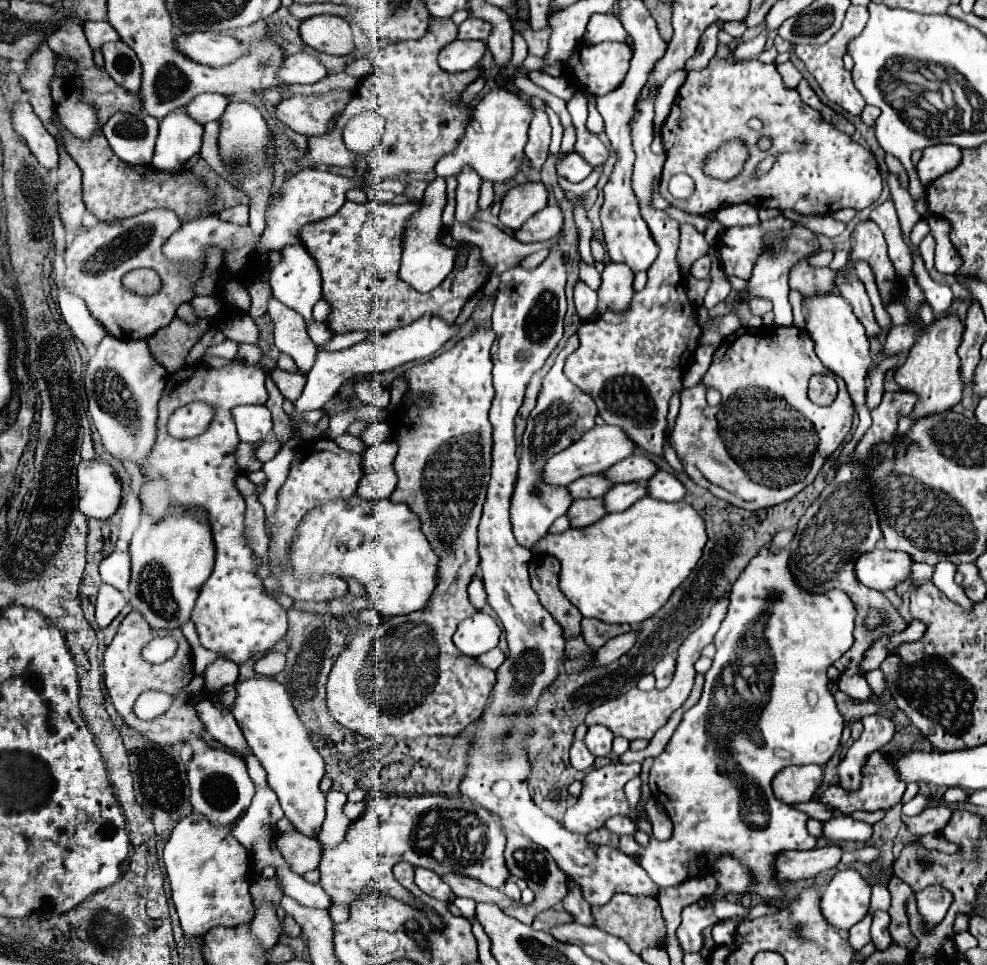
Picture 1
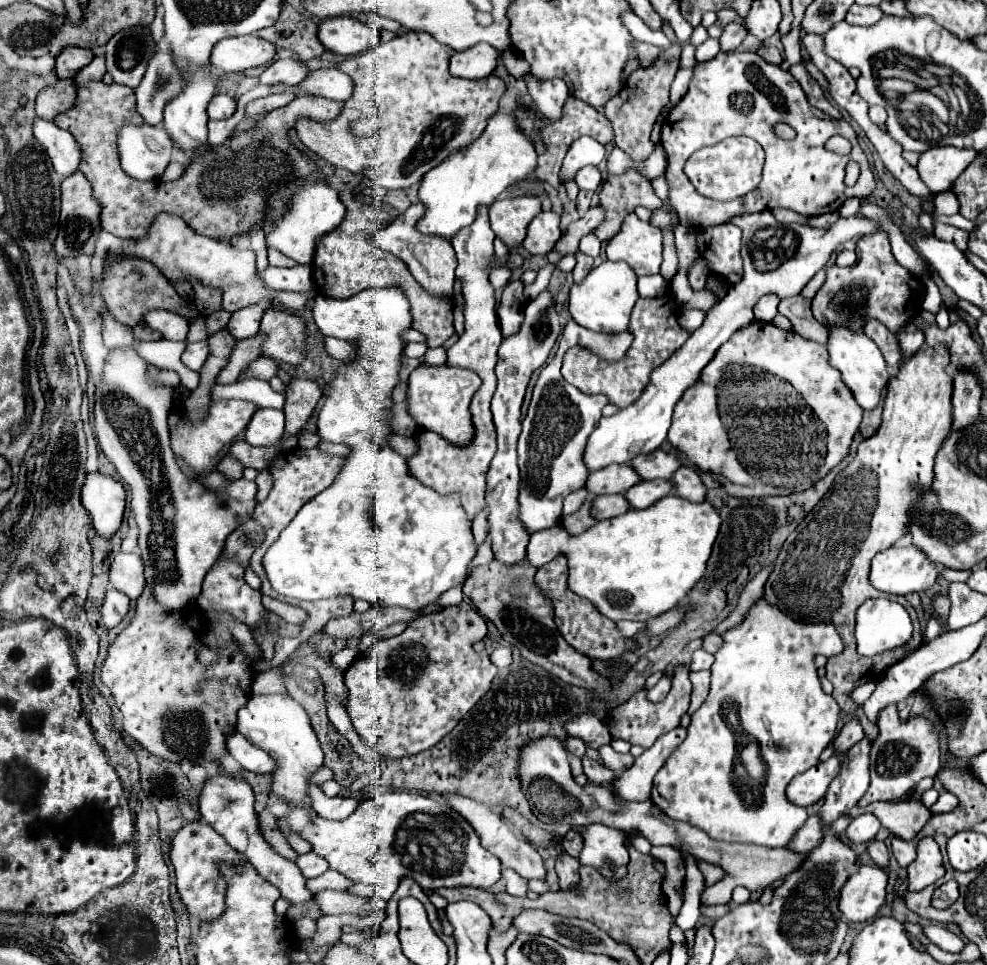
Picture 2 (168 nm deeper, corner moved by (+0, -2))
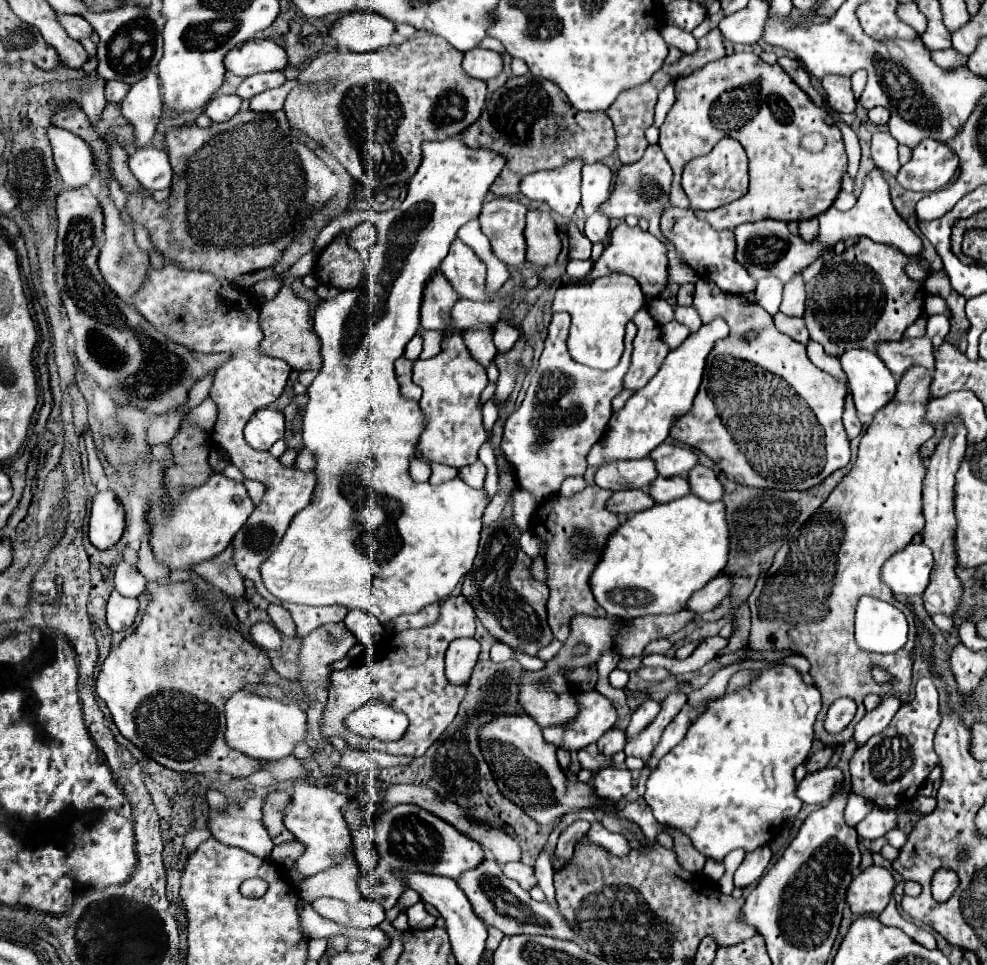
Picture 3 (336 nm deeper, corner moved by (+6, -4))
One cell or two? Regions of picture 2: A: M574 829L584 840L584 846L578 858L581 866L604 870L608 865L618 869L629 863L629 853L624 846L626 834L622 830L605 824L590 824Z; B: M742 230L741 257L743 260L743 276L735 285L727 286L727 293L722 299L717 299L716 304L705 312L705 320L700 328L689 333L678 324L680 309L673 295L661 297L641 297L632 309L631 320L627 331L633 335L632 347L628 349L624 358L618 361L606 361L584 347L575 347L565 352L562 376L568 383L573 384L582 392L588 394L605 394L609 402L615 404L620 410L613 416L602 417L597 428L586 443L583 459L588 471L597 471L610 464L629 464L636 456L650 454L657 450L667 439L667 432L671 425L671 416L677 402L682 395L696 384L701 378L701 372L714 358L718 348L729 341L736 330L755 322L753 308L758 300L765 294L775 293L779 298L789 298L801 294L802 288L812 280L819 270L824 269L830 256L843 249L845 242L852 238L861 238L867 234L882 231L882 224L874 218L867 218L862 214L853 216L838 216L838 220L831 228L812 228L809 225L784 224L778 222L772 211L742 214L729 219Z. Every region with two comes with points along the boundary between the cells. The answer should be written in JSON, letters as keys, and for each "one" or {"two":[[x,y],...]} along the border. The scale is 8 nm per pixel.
{"A":"one","B":{"two":[[690,333],[685,342],[651,372],[641,394],[631,404],[620,409]]}}

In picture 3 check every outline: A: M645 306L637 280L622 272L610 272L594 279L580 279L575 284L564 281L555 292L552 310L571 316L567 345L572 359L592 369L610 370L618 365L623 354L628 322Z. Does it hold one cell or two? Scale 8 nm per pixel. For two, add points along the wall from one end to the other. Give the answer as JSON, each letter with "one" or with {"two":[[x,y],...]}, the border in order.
{"A":"one"}

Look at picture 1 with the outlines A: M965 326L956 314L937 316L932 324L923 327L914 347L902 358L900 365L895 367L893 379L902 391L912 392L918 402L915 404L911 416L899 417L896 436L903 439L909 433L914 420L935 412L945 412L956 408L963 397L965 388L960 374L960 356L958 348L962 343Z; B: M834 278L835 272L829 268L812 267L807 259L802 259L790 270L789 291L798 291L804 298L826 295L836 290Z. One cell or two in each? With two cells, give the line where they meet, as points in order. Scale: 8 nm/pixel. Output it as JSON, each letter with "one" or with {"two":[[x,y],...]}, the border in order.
{"A":"one","B":"one"}

